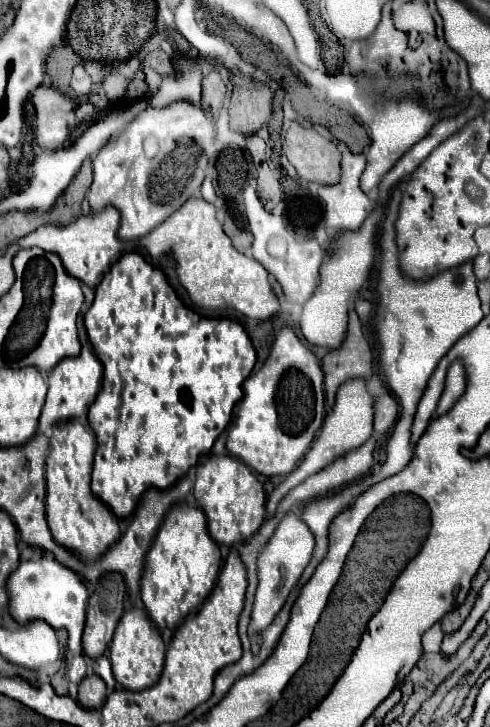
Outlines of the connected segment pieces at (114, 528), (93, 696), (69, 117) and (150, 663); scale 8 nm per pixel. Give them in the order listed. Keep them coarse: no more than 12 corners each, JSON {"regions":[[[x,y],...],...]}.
{"regions":[[[52,426],[46,520],[62,546],[96,560],[120,536],[90,490],[96,438]],[[98,674],[86,676],[78,688],[84,708],[98,708],[106,684]],[[52,86],[32,92],[34,140],[64,146],[80,122],[76,102]],[[140,608],[120,618],[109,650],[126,690],[162,674],[166,646]]]}

